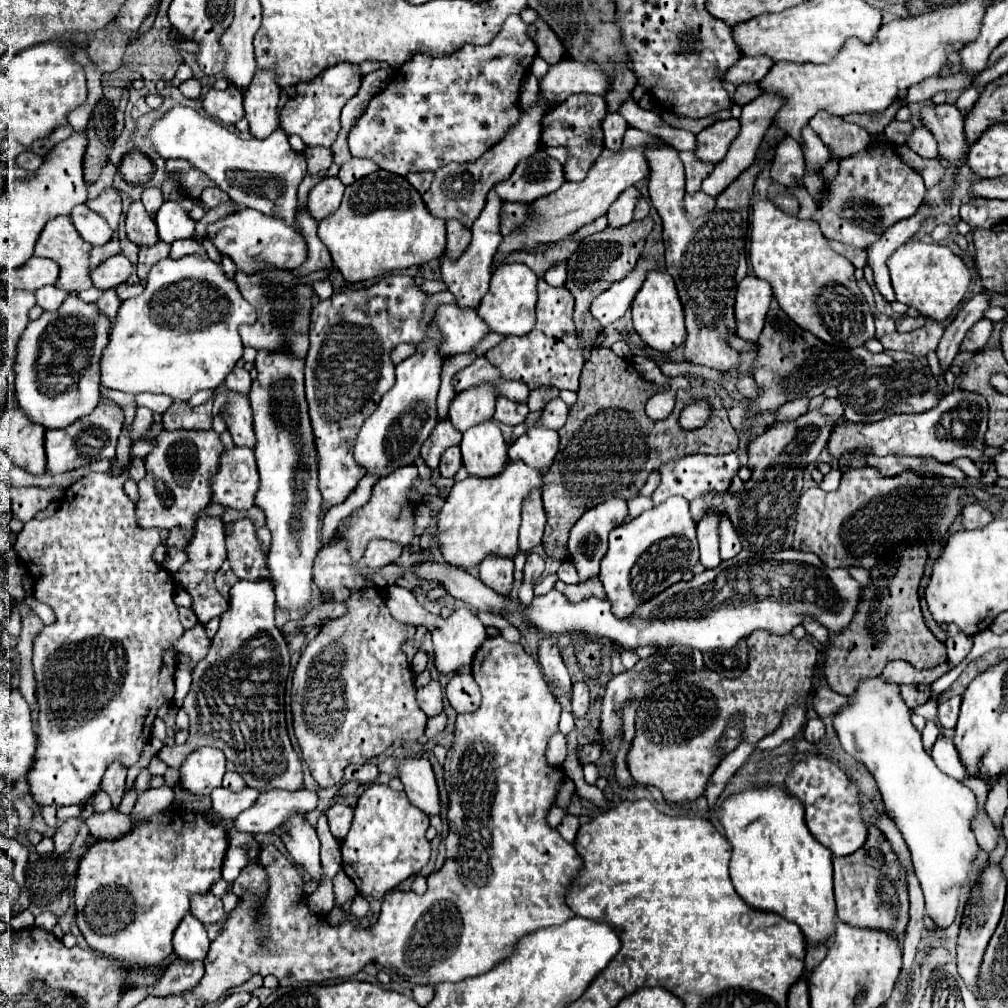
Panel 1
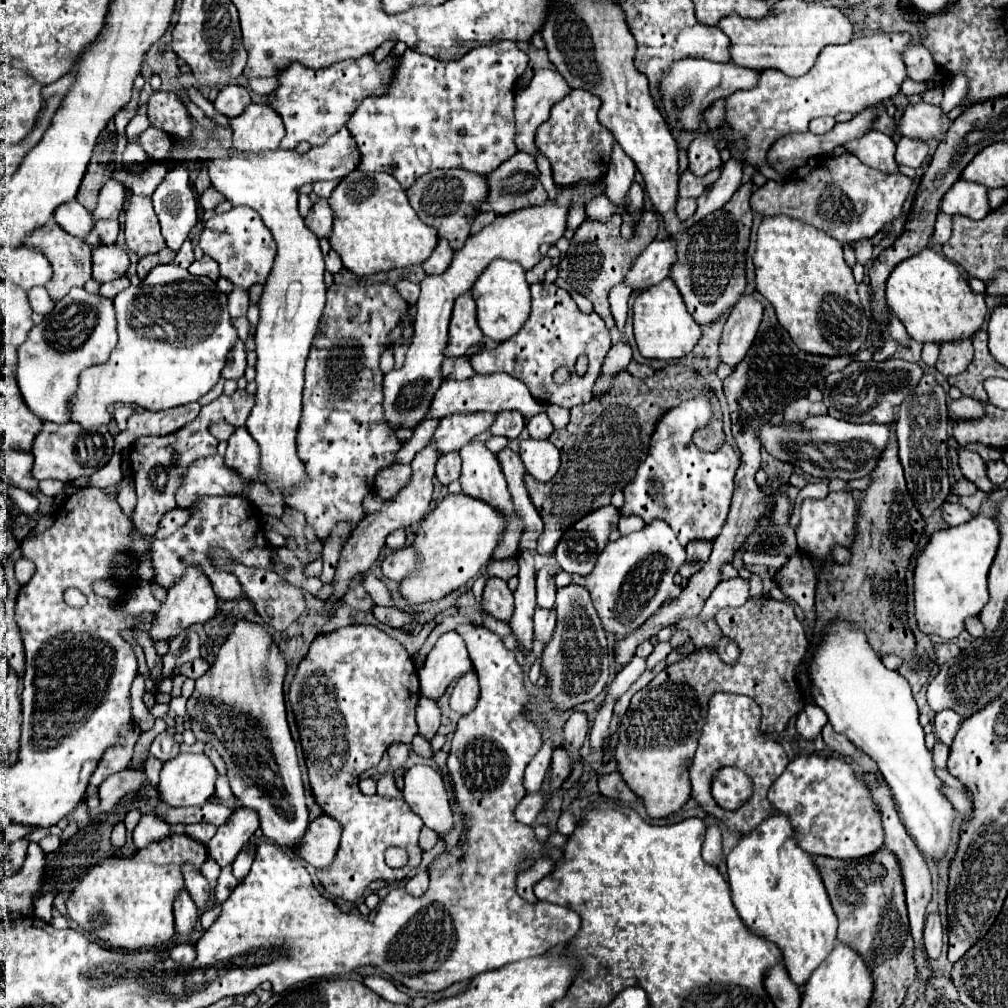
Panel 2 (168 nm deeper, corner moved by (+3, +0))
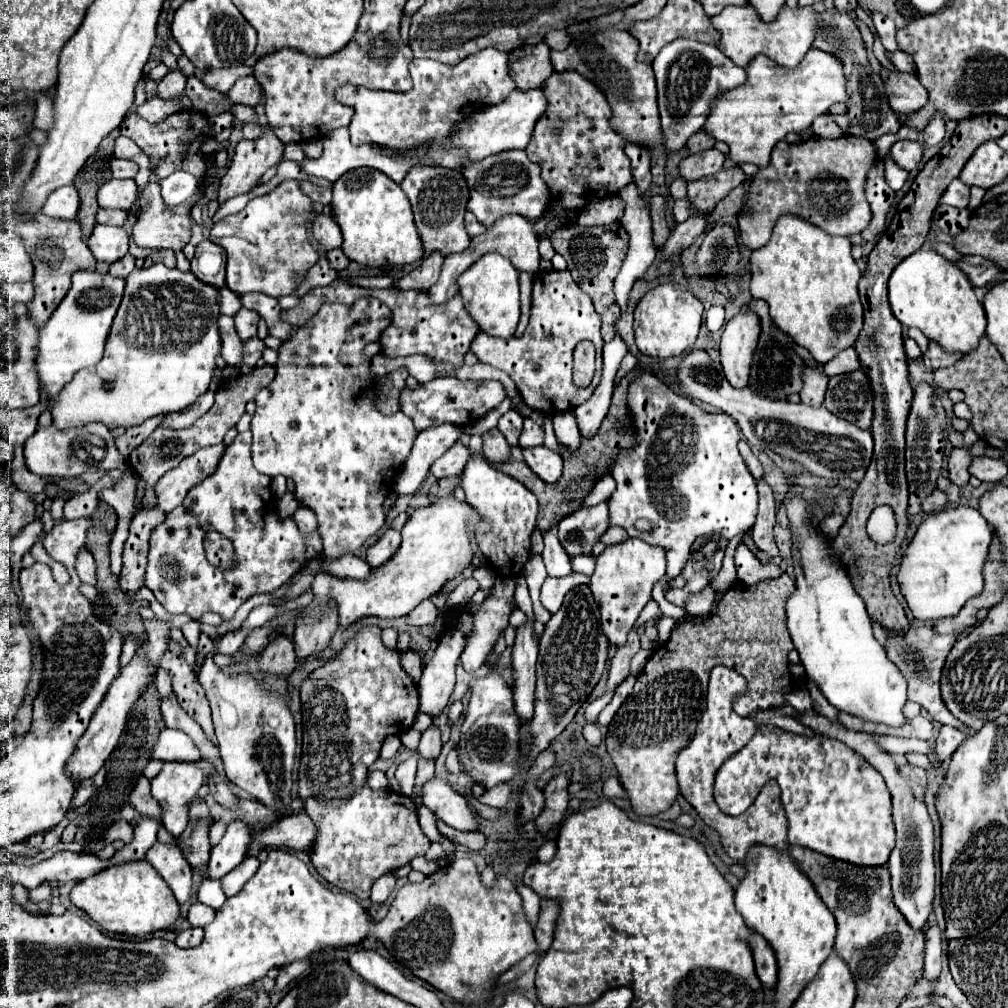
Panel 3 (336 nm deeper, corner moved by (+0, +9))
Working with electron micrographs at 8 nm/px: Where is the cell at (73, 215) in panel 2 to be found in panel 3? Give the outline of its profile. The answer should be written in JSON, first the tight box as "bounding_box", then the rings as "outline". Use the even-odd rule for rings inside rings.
{"bounding_box":[42,185,80,219],"outline":[[[66,185],[50,193],[46,199],[46,205],[42,207],[42,213],[48,217],[58,217],[58,219],[76,219],[80,209],[80,197],[74,185]]]}

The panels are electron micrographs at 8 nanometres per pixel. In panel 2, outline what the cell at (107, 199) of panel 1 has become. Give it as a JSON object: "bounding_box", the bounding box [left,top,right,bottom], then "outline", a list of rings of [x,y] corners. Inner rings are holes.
{"bounding_box":[93,180,125,220],"outline":[[[109,180],[99,192],[99,204],[93,212],[95,220],[117,218],[125,204],[125,188],[117,180]]]}

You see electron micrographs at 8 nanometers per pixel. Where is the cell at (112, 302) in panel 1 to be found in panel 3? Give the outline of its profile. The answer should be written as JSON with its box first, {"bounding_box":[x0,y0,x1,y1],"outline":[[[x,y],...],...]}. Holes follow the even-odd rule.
{"bounding_box":[110,253,134,277],"outline":[[[126,253],[126,257],[116,261],[114,265],[110,265],[112,277],[128,277],[132,271],[134,271],[134,257],[130,253]]]}

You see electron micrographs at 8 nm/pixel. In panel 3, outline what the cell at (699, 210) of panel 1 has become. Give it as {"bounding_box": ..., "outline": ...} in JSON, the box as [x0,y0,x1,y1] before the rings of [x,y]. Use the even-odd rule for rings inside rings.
{"bounding_box":[674,199,690,223],"outline":[[[676,199],[674,201],[674,219],[678,223],[682,223],[688,217],[690,217],[690,201],[688,199]]]}

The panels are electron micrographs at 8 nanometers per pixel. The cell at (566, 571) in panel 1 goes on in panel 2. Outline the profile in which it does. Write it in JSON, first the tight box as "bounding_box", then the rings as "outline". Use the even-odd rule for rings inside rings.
{"bounding_box":[572,520,685,634],"outline":[[[657,520],[645,526],[641,532],[621,536],[609,542],[597,558],[589,576],[572,575],[572,583],[581,584],[589,590],[593,606],[601,618],[607,634],[629,634],[637,630],[651,614],[655,614],[663,602],[677,598],[679,588],[673,584],[677,566],[685,560],[685,548],[679,546],[673,530]]]}

